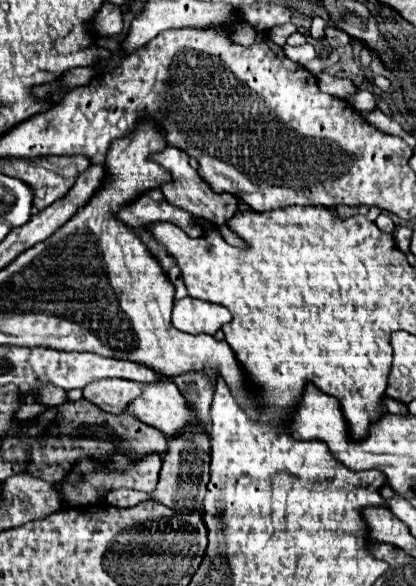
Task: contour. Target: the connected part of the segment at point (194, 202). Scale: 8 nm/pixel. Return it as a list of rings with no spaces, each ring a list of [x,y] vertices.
[[[166,146],[162,152],[152,154],[150,158],[156,160],[156,162],[160,162],[160,164],[170,172],[170,176],[172,176],[170,182],[166,182],[166,184],[160,186],[160,192],[164,192],[164,196],[166,196],[166,200],[168,200],[170,204],[174,204],[174,206],[178,206],[178,208],[190,212],[190,214],[196,216],[196,218],[202,218],[204,222],[216,224],[228,244],[242,246],[242,240],[240,240],[234,232],[230,232],[228,226],[224,226],[226,220],[230,220],[230,218],[234,216],[234,212],[238,210],[238,200],[236,200],[232,194],[218,194],[218,192],[214,192],[214,190],[210,188],[210,184],[206,184],[206,180],[190,166],[188,154],[186,154],[184,150],[180,150],[180,148]]]

